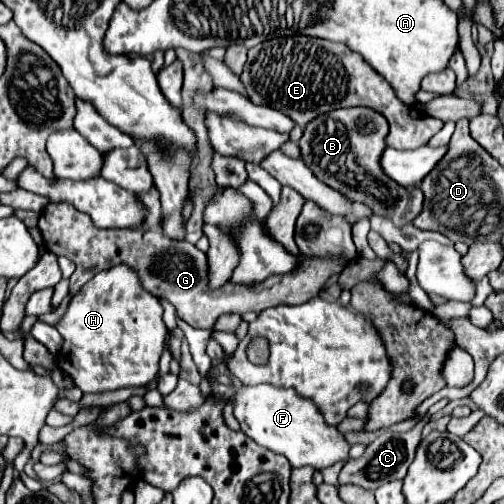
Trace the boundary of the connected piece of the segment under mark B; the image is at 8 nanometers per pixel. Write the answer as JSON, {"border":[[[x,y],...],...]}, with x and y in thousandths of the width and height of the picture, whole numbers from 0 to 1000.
{"border":[[[736,212],[661,216],[653,224],[625,232],[605,252],[601,272],[593,276],[593,296],[597,315],[633,359],[677,379],[700,399],[732,407],[740,423],[764,427],[780,435],[784,446],[796,450],[815,442],[835,423],[839,383],[835,375],[815,375],[808,383],[804,371],[788,367],[760,343],[752,312],[764,300],[768,260],[772,260],[768,236],[756,224],[740,220]]]}

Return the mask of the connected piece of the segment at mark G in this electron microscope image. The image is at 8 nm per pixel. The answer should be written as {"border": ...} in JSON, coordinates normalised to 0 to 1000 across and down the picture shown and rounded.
{"border":[[[97,403],[77,435],[77,454],[85,462],[85,486],[93,498],[109,502],[109,506],[125,506],[133,514],[141,514],[153,534],[137,554],[137,581],[141,589],[200,534],[220,534],[228,526],[252,526],[260,530],[272,546],[276,558],[284,565],[284,573],[292,573],[296,581],[304,581],[308,589],[323,589],[331,593],[343,609],[355,633],[363,633],[367,641],[383,645],[383,649],[399,649],[399,653],[423,653],[427,637],[435,625],[442,621],[490,621],[490,617],[506,617],[518,621],[534,609],[550,609],[550,605],[597,605],[605,597],[613,597],[617,589],[625,589],[645,562],[661,550],[673,546],[685,530],[688,530],[688,514],[681,510],[633,510],[633,514],[601,514],[593,518],[593,530],[577,542],[565,546],[550,546],[550,550],[530,550],[526,558],[518,558],[518,565],[462,565],[462,562],[446,562],[438,573],[423,573],[415,569],[415,538],[411,538],[411,510],[407,498],[395,498],[383,482],[375,478],[343,478],[327,466],[319,466],[319,458],[312,454],[192,454],[181,438],[177,427],[145,415],[145,407],[137,403]]]}

